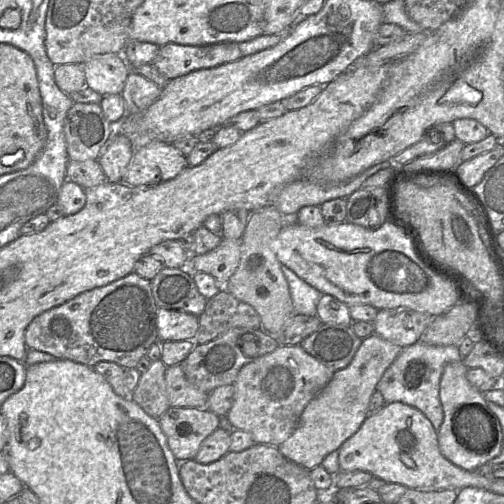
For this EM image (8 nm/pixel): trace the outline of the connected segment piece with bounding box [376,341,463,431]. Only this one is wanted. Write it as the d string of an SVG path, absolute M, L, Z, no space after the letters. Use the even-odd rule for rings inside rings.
M419 341L402 348L401 352L384 372L376 386L376 390L382 394L385 404L401 402L418 409L429 419L433 428L438 431L443 422L443 409L439 397L441 376L447 364L459 362L462 359L463 357L456 345L432 346ZM415 361L423 365L420 375L412 373L412 370L407 371L409 364L411 364L411 368L416 366L416 364L413 364ZM407 377L410 378L410 382L406 382Z

